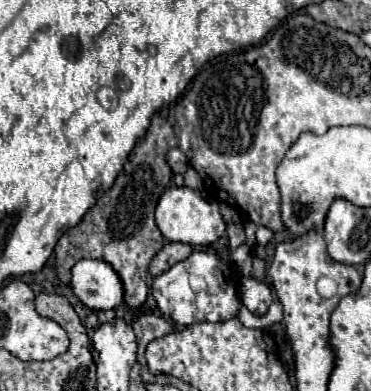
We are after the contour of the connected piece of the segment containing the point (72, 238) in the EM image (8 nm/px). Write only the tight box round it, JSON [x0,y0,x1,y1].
[54,113,178,307]

